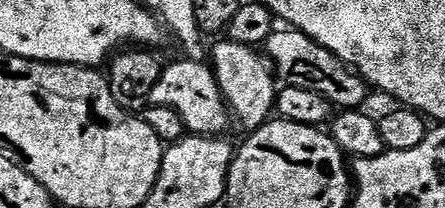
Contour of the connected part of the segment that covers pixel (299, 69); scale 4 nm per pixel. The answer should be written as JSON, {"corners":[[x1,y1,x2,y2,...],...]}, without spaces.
{"corners":[[283,30,272,31,265,43,265,55,278,79,288,88,313,90,321,94,331,105,339,110,359,110,367,100,369,85,354,68,342,64,325,46,321,46,304,32]]}

